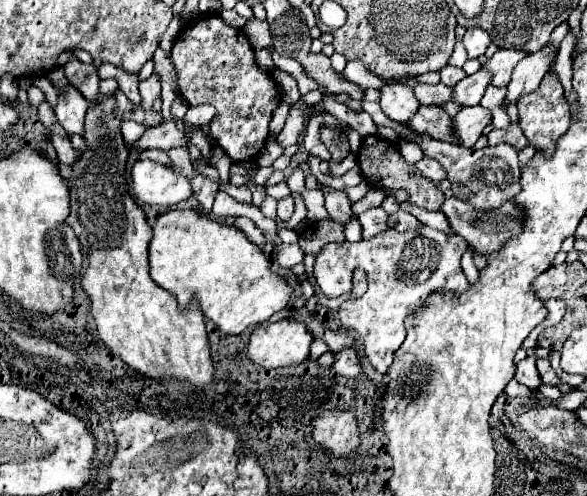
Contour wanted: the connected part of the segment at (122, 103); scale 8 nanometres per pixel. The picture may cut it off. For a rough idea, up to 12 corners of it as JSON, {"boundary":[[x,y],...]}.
{"boundary":[[118,87],[114,91],[120,119],[136,123],[152,123],[152,113],[128,101]]}

